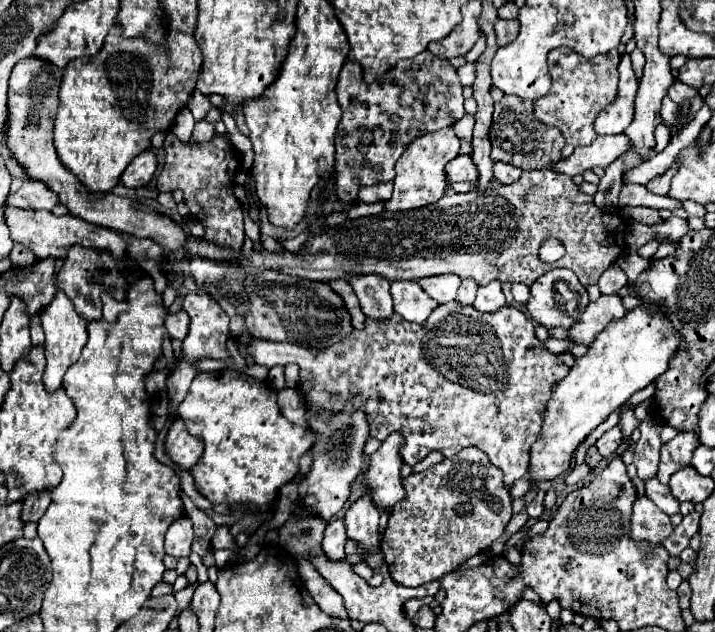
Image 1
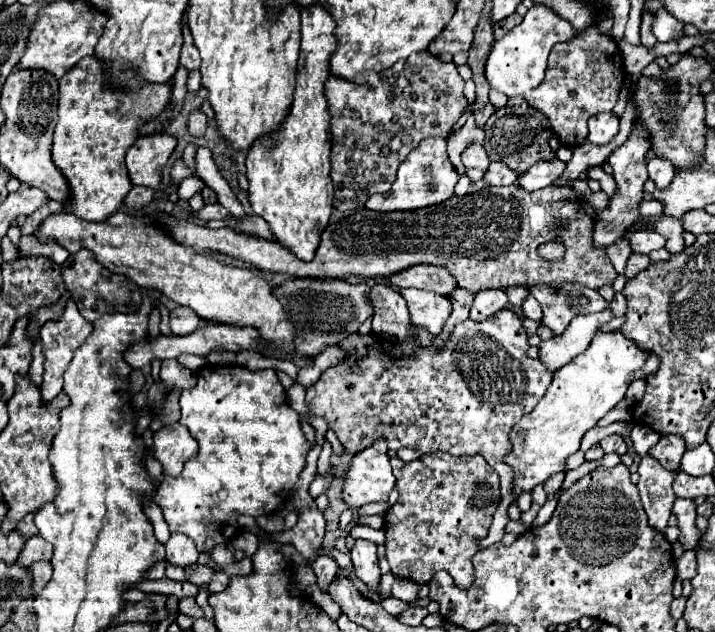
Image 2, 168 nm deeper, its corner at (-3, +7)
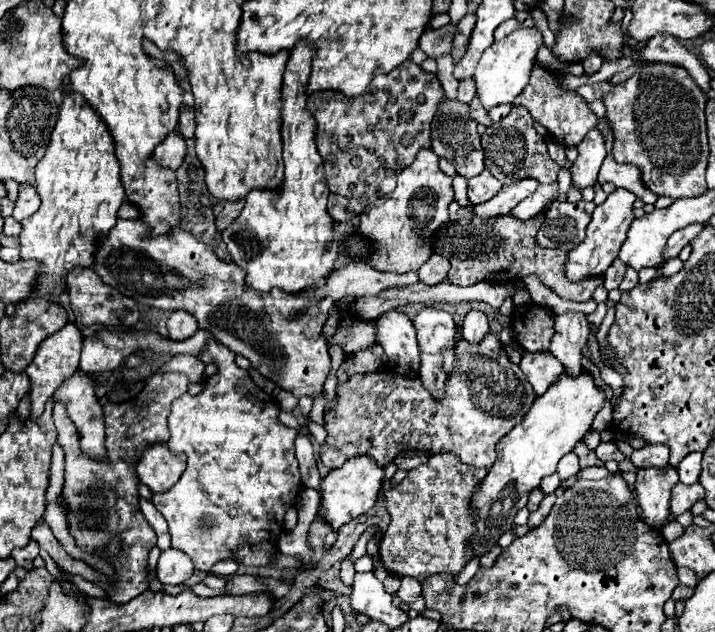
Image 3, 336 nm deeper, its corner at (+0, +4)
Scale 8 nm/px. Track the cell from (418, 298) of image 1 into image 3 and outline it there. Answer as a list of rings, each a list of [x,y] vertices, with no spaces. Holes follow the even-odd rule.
[[[421,308],[417,316],[413,318],[413,326],[417,330],[417,340],[421,352],[435,354],[439,350],[449,350],[445,354],[445,372],[453,370],[453,336],[455,336],[455,324],[453,316],[439,308]]]

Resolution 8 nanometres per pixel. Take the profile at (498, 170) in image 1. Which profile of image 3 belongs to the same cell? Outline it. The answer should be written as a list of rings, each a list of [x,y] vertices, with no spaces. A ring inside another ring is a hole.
[[[483,170],[479,176],[469,180],[469,202],[471,204],[481,204],[487,202],[489,198],[493,198],[499,190],[503,188],[503,184],[489,174],[487,170]]]

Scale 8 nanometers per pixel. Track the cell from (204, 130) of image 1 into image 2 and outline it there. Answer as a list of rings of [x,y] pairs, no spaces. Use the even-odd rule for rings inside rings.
[[[192,111],[188,117],[188,131],[192,137],[202,137],[206,131],[206,115],[202,111]]]

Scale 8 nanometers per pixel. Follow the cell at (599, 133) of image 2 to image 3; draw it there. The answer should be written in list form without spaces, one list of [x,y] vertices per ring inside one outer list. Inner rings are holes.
[[[593,128],[585,140],[577,146],[579,150],[579,158],[575,162],[575,166],[571,166],[571,176],[573,176],[573,184],[577,188],[585,188],[585,186],[593,186],[593,182],[597,180],[599,168],[607,156],[605,150],[605,138],[599,132],[599,128]]]

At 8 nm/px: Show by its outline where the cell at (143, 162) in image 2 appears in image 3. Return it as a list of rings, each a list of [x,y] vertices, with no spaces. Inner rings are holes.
[[[171,132],[151,154],[151,162],[169,168],[169,170],[177,170],[181,166],[185,158],[185,140],[181,134]]]

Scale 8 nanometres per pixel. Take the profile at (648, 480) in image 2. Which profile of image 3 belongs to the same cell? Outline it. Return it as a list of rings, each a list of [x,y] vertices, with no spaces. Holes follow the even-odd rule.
[[[673,466],[637,470],[637,482],[635,482],[637,502],[643,510],[643,520],[649,526],[659,528],[663,522],[669,520],[671,488],[677,482],[679,482],[679,476]]]

